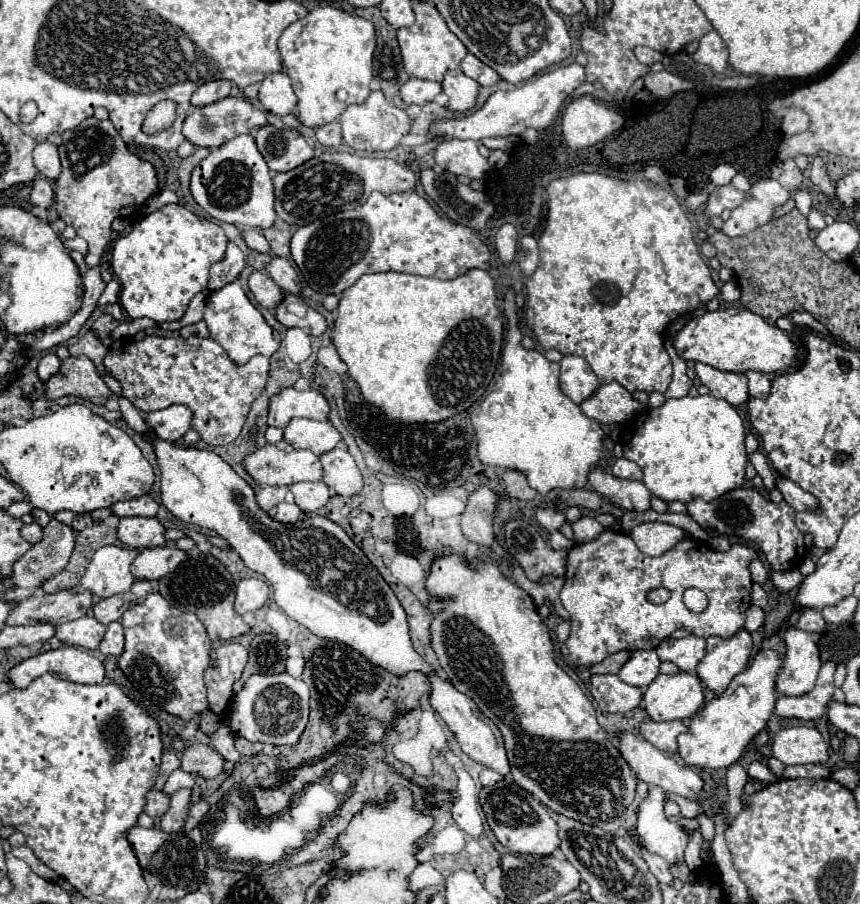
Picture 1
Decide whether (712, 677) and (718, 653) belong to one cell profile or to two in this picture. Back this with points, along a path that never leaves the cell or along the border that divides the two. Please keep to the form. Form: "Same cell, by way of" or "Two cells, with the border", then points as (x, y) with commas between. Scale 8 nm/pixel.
Same cell, by way of (713, 665)

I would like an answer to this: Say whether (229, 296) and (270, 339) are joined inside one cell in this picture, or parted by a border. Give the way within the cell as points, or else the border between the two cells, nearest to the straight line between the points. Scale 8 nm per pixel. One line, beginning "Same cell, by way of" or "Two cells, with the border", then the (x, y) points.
Same cell, by way of (246, 309)

